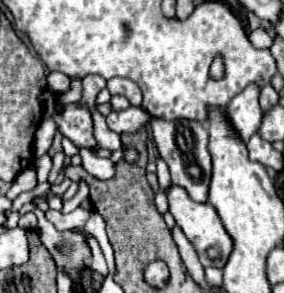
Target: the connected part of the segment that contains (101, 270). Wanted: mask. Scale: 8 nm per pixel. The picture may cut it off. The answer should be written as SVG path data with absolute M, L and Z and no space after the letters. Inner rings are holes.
M87 234L87 236L88 243L92 250L92 258L88 260L88 266L97 271L103 277L106 277L109 271L99 243L92 235Z

